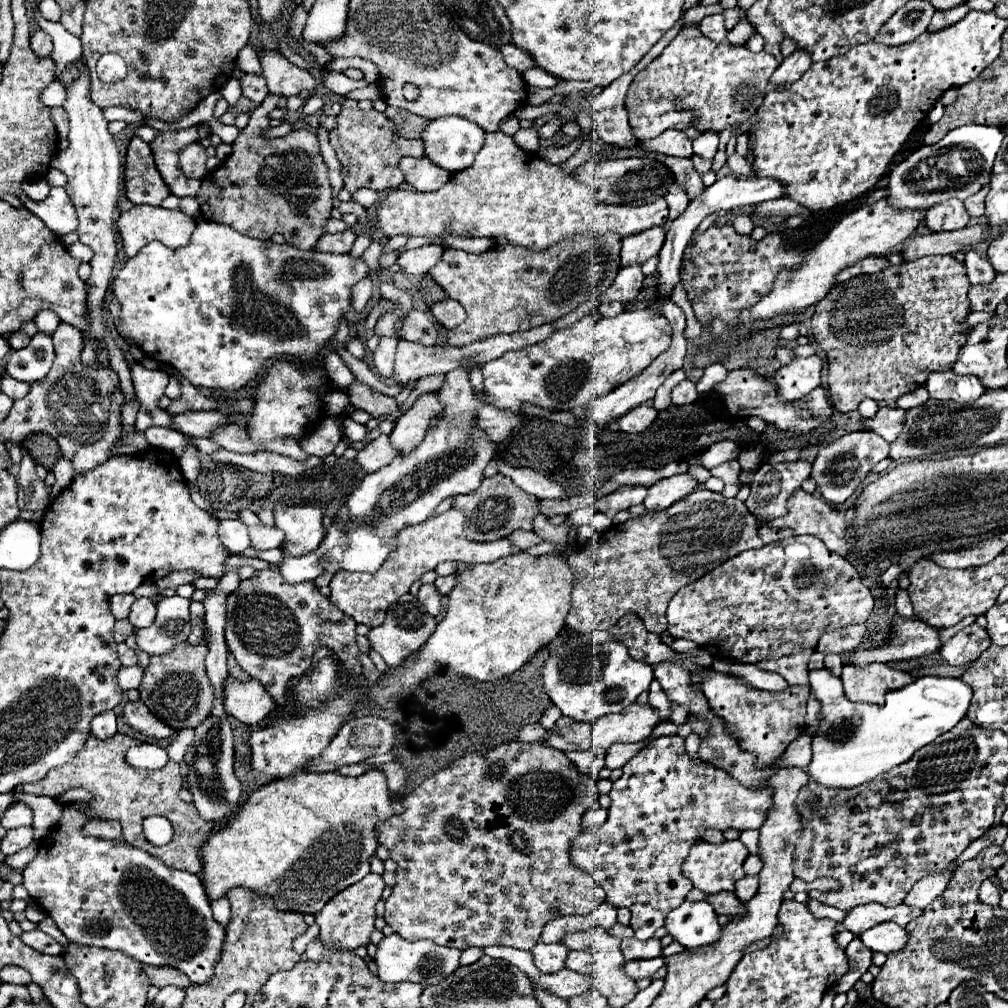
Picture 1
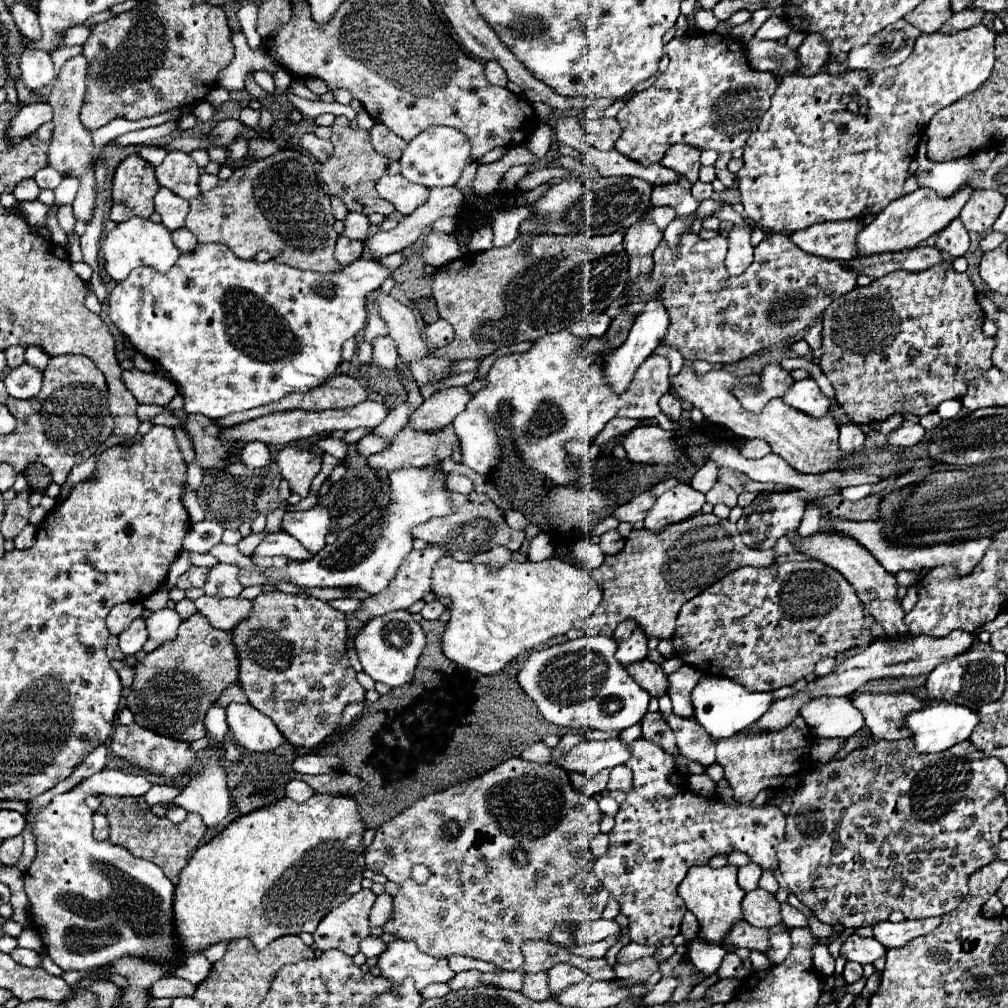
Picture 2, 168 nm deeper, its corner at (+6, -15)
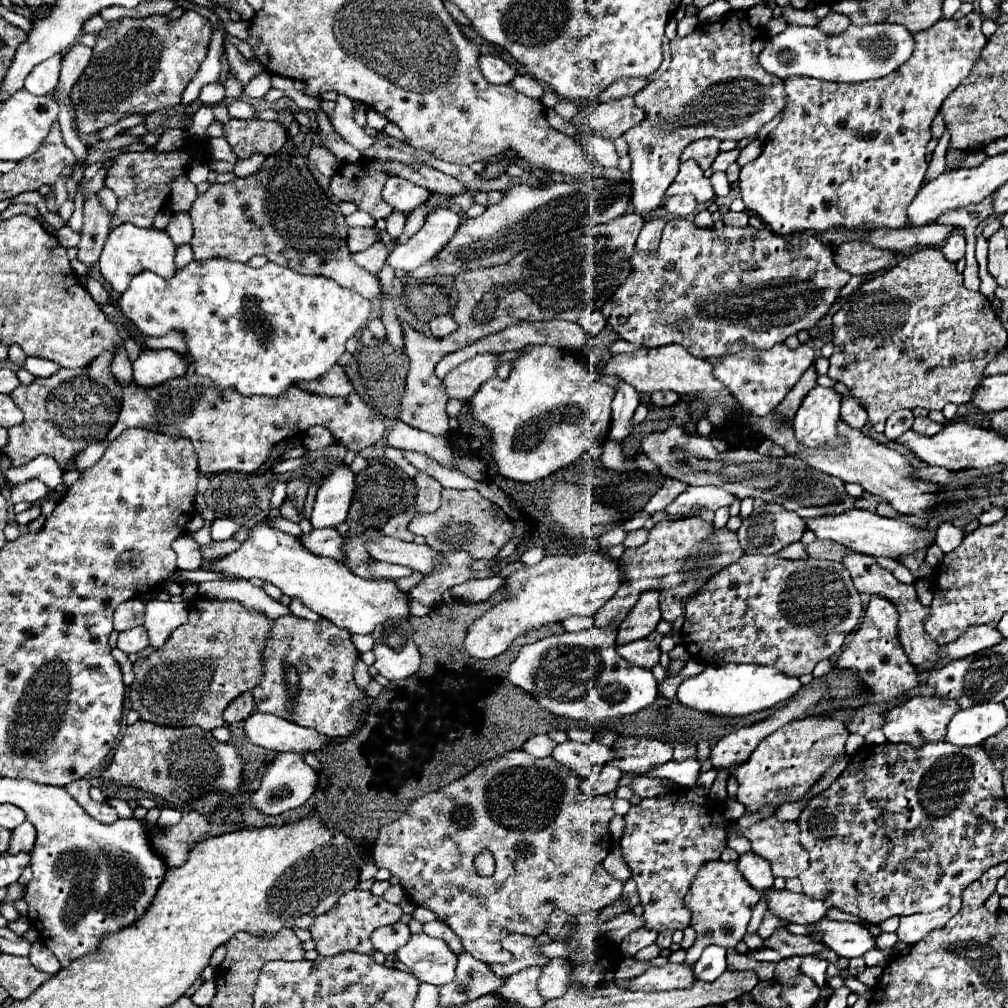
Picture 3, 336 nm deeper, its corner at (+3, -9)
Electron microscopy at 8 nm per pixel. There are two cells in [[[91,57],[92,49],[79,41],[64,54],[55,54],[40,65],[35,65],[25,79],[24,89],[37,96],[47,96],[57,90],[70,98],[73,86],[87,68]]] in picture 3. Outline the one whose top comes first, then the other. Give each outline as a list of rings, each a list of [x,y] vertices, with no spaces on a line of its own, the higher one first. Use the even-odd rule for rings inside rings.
[[[80,41],[62,54],[60,78],[56,87],[57,92],[70,98],[73,86],[87,68],[91,57],[92,49],[84,44],[80,44]]]
[[[55,54],[40,65],[35,65],[25,79],[24,89],[37,96],[54,92],[60,78],[61,60],[62,54]]]

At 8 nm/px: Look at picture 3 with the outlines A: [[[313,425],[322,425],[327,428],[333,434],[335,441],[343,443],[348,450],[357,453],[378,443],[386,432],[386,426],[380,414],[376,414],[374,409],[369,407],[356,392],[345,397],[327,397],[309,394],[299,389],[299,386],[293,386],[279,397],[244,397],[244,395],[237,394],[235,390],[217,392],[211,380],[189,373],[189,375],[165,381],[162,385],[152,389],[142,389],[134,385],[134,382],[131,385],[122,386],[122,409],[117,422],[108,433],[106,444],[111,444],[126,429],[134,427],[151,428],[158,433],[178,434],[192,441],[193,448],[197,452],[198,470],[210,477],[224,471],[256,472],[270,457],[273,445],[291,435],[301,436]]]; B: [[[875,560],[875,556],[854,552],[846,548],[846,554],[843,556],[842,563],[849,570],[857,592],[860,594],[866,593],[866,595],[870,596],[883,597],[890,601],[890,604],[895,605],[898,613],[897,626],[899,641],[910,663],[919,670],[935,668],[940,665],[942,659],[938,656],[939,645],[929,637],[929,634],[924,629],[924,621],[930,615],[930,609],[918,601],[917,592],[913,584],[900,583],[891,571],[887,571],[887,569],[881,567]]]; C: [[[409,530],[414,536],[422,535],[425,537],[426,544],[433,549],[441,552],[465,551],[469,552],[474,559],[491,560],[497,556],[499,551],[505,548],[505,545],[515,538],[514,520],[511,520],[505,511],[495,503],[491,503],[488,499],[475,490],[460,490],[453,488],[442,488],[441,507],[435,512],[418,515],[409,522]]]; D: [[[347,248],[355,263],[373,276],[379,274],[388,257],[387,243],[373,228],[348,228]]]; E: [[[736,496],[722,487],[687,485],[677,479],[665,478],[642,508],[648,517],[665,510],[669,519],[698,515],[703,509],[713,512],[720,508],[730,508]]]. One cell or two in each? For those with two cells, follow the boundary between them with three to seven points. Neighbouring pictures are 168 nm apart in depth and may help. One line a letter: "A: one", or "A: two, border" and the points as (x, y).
A: one
B: one
C: one
D: two, border (379, 239), (367, 248), (352, 254)
E: two, border (688, 486), (676, 497), (665, 509)

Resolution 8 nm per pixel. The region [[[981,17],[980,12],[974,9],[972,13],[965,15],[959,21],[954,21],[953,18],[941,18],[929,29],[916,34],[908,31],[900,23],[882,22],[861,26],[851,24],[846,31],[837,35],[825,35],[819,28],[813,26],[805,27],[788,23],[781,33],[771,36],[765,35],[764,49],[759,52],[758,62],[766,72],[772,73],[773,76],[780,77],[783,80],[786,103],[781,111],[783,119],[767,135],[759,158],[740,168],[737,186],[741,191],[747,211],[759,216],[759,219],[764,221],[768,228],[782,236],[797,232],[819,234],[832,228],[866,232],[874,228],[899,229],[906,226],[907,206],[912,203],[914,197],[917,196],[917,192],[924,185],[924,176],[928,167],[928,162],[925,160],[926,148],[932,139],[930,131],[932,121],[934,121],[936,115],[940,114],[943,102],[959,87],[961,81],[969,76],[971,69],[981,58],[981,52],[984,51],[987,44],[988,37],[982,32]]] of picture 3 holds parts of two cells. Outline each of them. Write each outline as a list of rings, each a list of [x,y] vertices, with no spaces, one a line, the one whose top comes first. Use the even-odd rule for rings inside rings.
[[[974,9],[972,13],[965,15],[959,21],[954,21],[953,18],[941,18],[929,29],[914,34],[915,49],[912,56],[909,57],[908,61],[905,61],[904,65],[901,65],[900,68],[892,71],[886,77],[857,83],[838,83],[805,76],[796,76],[783,80],[786,96],[785,107],[781,111],[783,119],[767,135],[759,158],[740,168],[737,186],[741,191],[742,200],[745,202],[747,211],[759,216],[759,219],[764,221],[768,228],[775,233],[780,233],[782,236],[797,232],[819,234],[825,232],[826,229],[832,228],[846,228],[866,232],[874,228],[899,229],[906,226],[907,206],[912,203],[914,197],[917,196],[917,192],[924,185],[924,176],[928,167],[928,162],[925,160],[926,148],[932,139],[930,131],[932,121],[934,121],[936,115],[940,114],[943,102],[959,87],[961,81],[964,81],[969,76],[971,69],[977,64],[977,60],[981,58],[981,52],[984,51],[987,44],[988,37],[982,32],[981,17],[980,12]]]
[[[882,22],[857,26],[849,25],[846,31],[837,35],[825,35],[817,27],[805,27],[800,25],[787,24],[787,27],[777,35],[765,35],[764,49],[759,52],[758,62],[766,72],[781,80],[796,76],[812,77],[824,81],[838,83],[857,83],[862,81],[876,80],[889,76],[889,73],[900,68],[912,56],[915,49],[914,33],[904,28],[900,23]]]

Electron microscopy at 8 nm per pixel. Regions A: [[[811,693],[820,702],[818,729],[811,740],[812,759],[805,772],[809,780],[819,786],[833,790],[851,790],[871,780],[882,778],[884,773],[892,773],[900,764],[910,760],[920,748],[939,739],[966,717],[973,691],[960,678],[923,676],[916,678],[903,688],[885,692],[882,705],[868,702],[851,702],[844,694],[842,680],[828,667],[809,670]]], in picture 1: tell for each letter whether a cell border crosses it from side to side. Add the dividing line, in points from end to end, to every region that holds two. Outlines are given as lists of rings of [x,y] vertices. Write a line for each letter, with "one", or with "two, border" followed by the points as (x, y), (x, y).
A: one

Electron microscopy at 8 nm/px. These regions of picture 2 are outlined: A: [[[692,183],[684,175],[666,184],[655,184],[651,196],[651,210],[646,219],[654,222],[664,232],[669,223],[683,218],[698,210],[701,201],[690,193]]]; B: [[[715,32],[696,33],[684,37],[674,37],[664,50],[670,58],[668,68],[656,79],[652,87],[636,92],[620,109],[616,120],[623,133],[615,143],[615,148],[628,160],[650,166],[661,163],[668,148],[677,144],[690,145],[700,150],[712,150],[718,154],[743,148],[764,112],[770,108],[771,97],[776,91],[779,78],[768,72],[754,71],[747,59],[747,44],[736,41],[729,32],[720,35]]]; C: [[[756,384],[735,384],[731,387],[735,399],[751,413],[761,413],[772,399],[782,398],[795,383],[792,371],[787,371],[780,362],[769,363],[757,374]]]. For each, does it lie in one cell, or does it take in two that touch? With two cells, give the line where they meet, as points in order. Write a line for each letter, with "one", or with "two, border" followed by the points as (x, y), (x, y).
A: two, border (652, 207), (654, 205), (669, 205), (675, 211), (677, 217)
B: one
C: one

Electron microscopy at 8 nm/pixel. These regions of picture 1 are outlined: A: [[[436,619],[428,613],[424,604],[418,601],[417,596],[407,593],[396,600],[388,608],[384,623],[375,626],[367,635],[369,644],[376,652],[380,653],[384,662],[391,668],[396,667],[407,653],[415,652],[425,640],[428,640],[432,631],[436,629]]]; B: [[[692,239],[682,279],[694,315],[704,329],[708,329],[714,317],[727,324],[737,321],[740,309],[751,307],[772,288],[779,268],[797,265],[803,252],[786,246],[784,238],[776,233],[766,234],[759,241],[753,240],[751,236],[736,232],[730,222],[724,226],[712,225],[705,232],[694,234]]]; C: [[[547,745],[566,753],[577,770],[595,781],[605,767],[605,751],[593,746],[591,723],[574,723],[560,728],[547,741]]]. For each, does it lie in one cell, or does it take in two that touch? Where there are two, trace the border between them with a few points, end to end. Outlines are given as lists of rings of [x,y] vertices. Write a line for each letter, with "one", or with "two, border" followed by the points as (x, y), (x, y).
A: one
B: one
C: two, border (593, 746), (583, 750), (568, 750), (565, 752)

